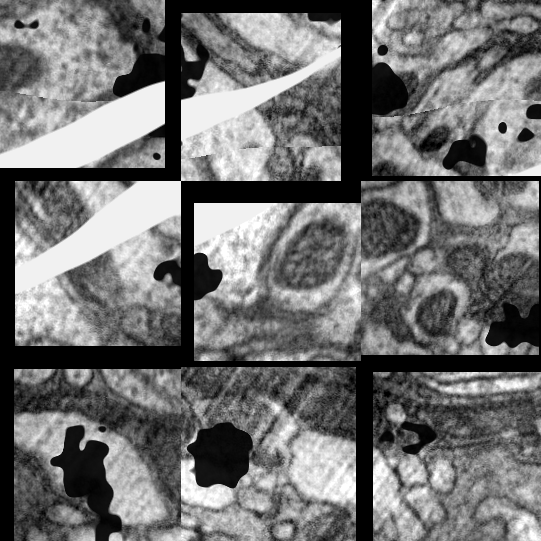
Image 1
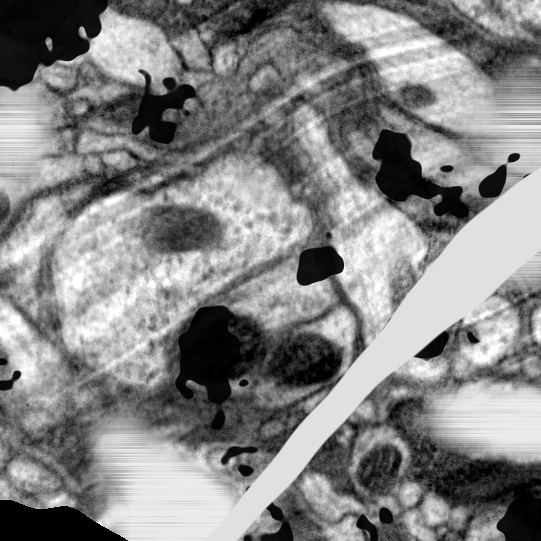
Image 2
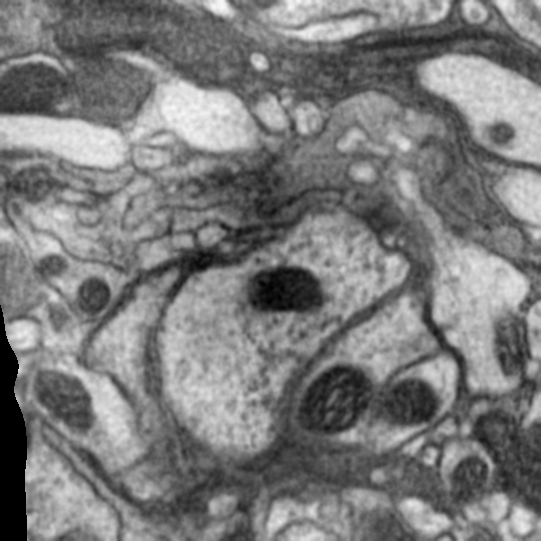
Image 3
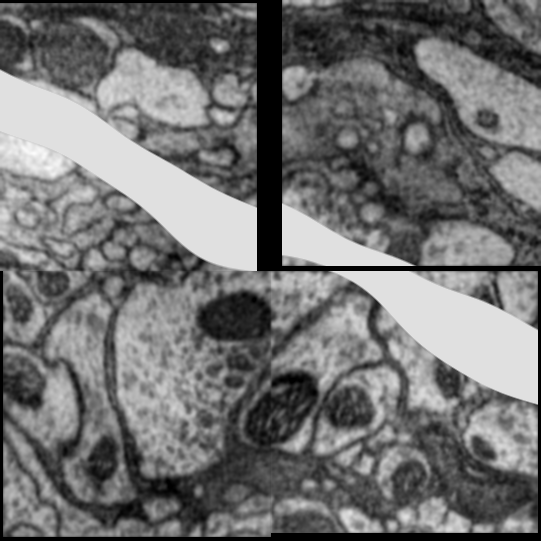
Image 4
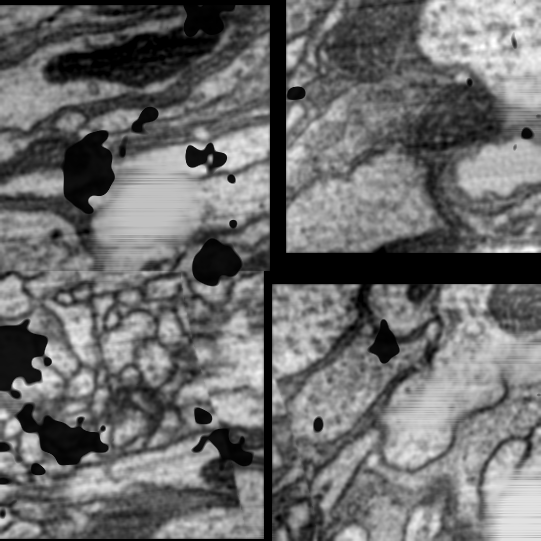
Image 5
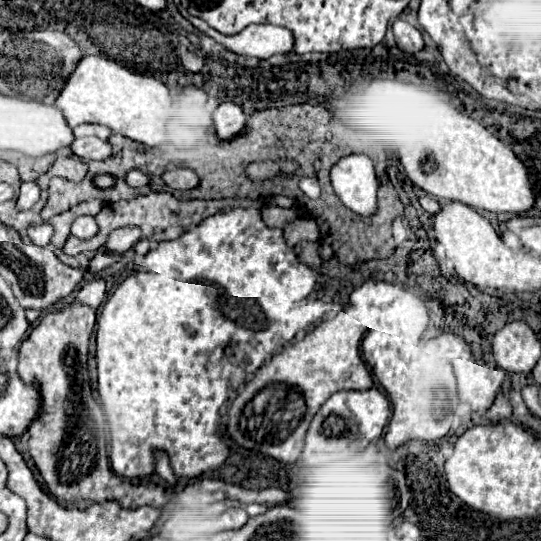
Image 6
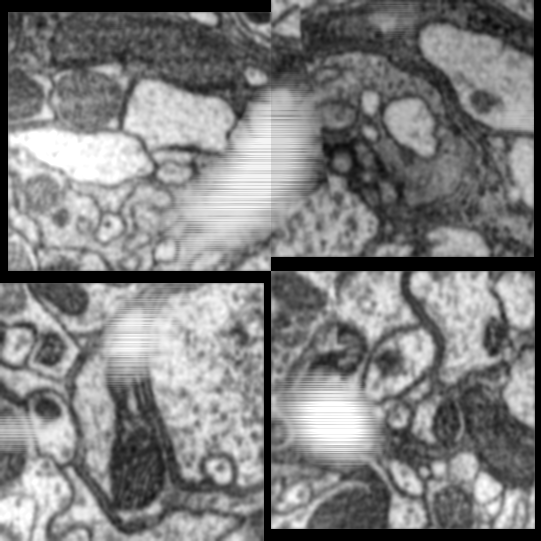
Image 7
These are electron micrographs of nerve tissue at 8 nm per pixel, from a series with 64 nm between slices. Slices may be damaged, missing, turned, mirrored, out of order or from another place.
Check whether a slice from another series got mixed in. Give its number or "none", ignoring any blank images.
5

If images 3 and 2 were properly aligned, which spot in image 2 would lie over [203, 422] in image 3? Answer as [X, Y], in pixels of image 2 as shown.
[102, 359]

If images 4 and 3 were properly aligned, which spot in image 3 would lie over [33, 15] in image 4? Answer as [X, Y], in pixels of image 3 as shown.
[64, 53]

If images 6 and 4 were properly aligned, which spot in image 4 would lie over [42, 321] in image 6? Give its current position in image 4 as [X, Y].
[65, 316]

